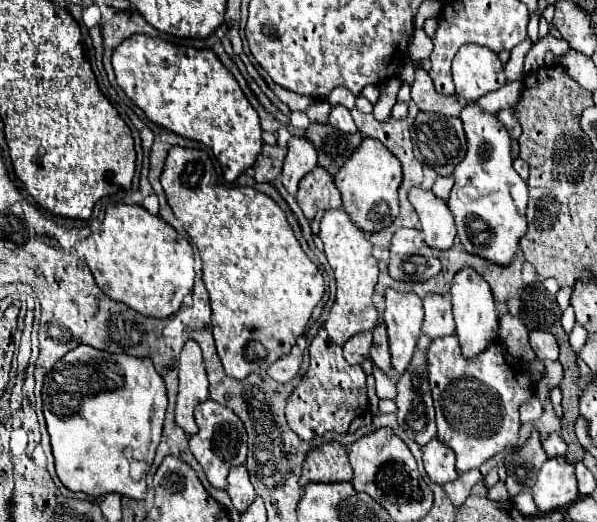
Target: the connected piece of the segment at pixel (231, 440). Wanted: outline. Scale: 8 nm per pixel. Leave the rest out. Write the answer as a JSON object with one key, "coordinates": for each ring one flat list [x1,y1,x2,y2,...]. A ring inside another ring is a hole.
{"coordinates":[[207,399,205,403,199,403,195,407,195,421,197,421,199,433,189,439,191,453,195,455,195,459,203,467,207,481,215,489,225,489,227,487,229,469,237,467,237,465,243,465,245,457,247,457,245,427,243,427,241,419,237,419,237,415,233,411,229,411,229,407,219,405,213,399]]}

